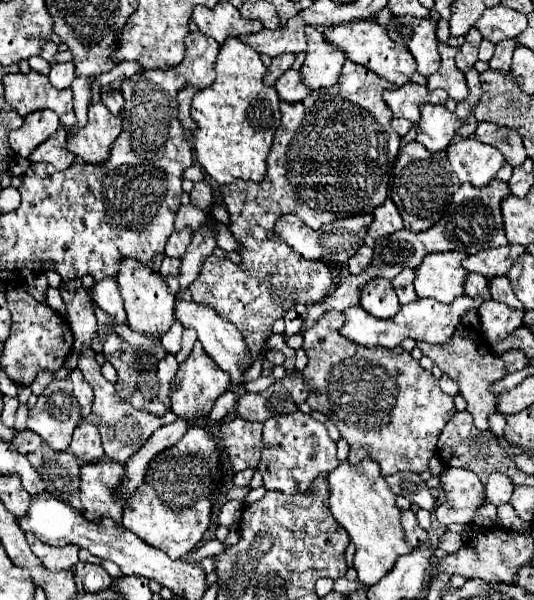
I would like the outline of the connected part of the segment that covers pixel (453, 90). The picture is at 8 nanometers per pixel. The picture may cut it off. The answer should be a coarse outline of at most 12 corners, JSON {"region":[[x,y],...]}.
{"region":[[438,45],[440,71],[428,89],[444,89],[456,103],[468,97],[464,73],[454,65],[456,47]]}

